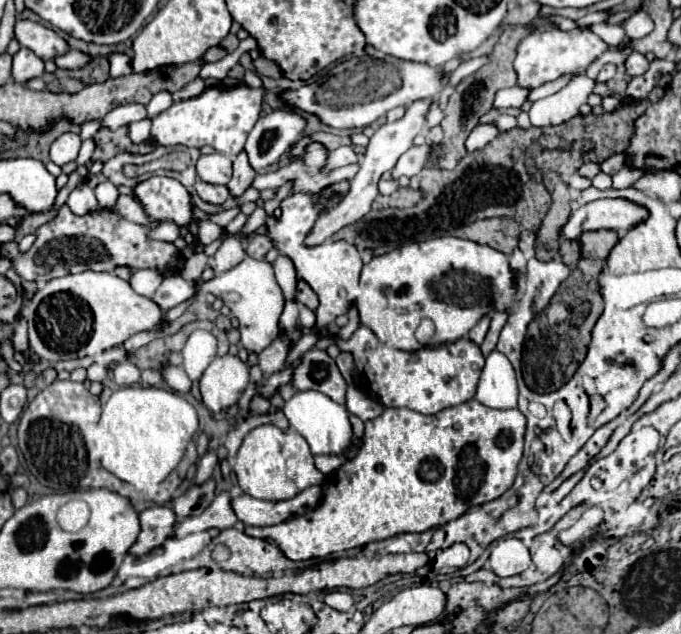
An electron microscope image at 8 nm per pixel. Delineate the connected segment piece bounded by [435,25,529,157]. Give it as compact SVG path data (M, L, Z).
M513 25L513 27L507 27L495 49L489 53L489 63L483 65L475 75L469 75L465 77L455 93L449 97L447 101L447 107L445 107L445 119L441 121L441 127L445 131L445 137L441 141L441 145L435 149L435 157L463 157L465 155L465 139L467 135L471 133L471 129L477 125L477 119L483 115L483 111L489 111L491 109L491 103L493 103L493 95L495 91L503 89L503 87L513 87L517 77L513 73L513 57L515 57L515 47L517 47L517 41L521 41L521 37L529 35L529 29L523 27L523 25Z

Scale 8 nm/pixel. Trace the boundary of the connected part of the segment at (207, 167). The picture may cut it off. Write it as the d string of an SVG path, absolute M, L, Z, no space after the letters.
M221 153L201 155L197 161L197 175L207 183L227 185L231 179L231 159Z

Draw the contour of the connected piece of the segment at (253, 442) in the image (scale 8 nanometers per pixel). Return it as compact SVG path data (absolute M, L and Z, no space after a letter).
M261 425L249 431L237 451L233 465L237 485L243 493L265 501L287 501L311 485L321 485L325 475L315 469L307 441L293 429Z

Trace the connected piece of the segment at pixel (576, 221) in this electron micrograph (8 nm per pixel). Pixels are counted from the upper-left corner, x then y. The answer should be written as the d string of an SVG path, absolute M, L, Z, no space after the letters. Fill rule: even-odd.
M599 199L577 207L563 225L559 239L577 241L585 231L609 229L619 237L645 219L645 209L625 199Z

